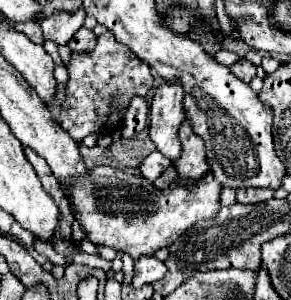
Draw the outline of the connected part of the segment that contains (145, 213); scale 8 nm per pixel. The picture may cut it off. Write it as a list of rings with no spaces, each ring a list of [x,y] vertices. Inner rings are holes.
[[[187,122],[179,128],[179,140],[183,152],[175,162],[175,170],[179,178],[189,180],[191,184],[175,182],[167,190],[157,190],[143,176],[131,176],[109,166],[97,166],[89,170],[89,176],[67,188],[67,196],[75,208],[75,218],[81,222],[93,244],[119,248],[133,260],[139,260],[141,256],[153,256],[163,246],[171,246],[173,240],[195,222],[209,220],[221,210],[221,186],[209,172],[203,140],[193,134]]]

